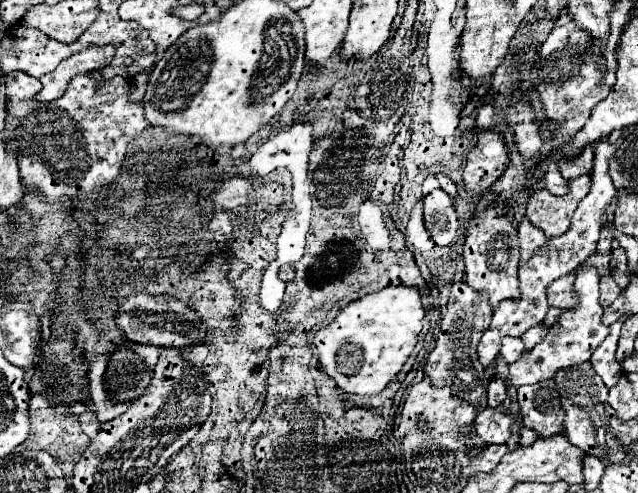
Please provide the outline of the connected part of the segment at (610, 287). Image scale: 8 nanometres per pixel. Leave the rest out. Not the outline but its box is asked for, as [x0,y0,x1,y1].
[601,276,621,310]

